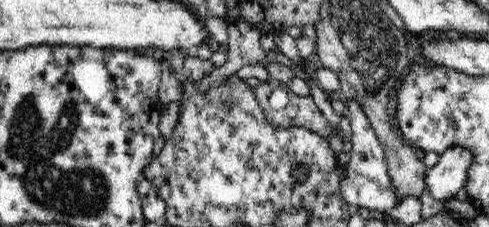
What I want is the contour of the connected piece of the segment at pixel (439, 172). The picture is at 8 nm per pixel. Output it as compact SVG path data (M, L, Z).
M447 148L432 168L427 170L425 188L435 200L444 202L455 198L459 188L465 184L473 156L465 148Z

